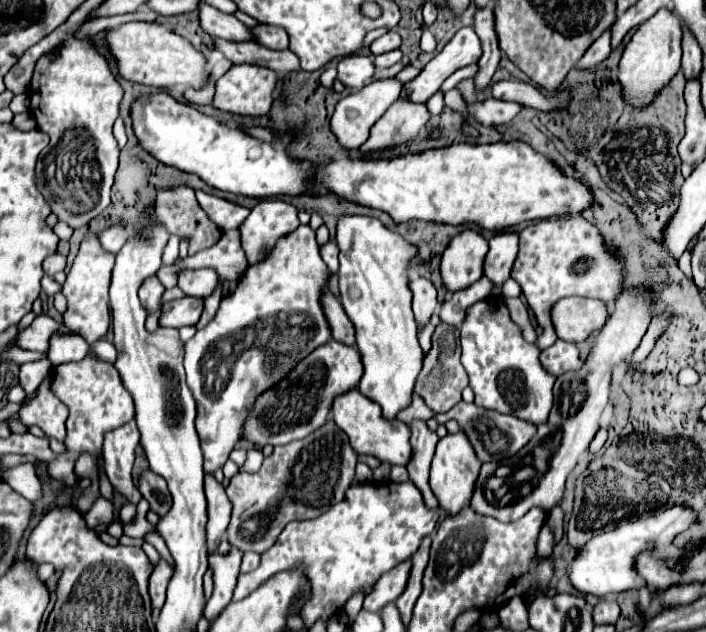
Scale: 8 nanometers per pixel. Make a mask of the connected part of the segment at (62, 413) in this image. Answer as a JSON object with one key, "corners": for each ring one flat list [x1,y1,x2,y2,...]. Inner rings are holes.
{"corners":[[48,374,38,386,34,398,22,404,20,422,24,422,26,426,40,426,48,436,64,442,66,418,68,406,60,402,52,392,52,374]]}

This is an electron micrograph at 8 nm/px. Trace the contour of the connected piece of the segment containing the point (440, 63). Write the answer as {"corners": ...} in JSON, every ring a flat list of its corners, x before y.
{"corners":[[472,28,458,30,456,36,444,46,444,50,436,54,436,58,432,58,414,80,404,84,400,98,424,104,432,94,440,90,442,82,452,72,468,64,476,64,480,58,480,50,480,40,476,38,476,32]]}

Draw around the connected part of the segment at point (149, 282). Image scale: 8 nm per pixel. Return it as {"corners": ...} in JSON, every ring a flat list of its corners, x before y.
{"corners":[[156,276,144,280,144,284,138,290,138,296,140,296,142,306,148,310,148,314,154,314,154,312,160,310,162,294,164,294,164,286,158,282]]}

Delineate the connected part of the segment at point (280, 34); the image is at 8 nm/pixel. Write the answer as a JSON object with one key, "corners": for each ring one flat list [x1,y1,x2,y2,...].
{"corners":[[258,24,254,28,250,28,254,42,270,48,270,50,286,50,288,48,288,34,276,26,266,26,266,24]]}

